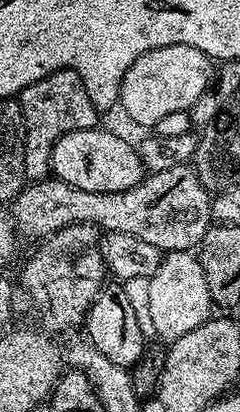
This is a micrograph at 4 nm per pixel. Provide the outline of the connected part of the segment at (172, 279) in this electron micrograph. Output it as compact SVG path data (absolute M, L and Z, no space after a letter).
M192 252L165 253L161 259L159 271L149 278L148 306L151 311L151 323L158 338L172 343L187 331L195 331L204 321L210 320L215 306L211 291L207 291L207 275L203 275L200 256Z

